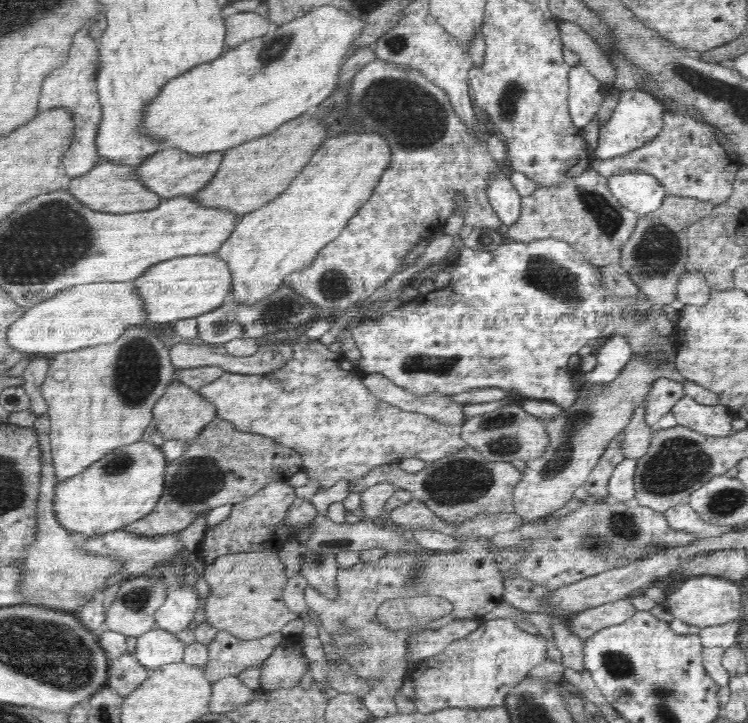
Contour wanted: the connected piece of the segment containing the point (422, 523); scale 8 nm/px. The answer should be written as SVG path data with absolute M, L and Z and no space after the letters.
M417 499L409 504L394 508L394 510L387 514L387 519L392 521L394 525L401 525L408 530L426 529L450 536L452 533L455 533L457 527L456 524L446 522L434 515L432 510L429 510L424 503Z

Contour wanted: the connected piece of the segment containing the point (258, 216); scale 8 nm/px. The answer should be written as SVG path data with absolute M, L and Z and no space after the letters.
M372 132L341 133L326 138L308 164L292 179L292 184L268 204L243 215L236 223L232 236L215 252L228 265L232 275L232 288L228 299L254 306L256 302L274 294L292 272L308 268L318 252L340 236L348 221L370 198L382 173L388 168L390 156L392 152L384 138Z

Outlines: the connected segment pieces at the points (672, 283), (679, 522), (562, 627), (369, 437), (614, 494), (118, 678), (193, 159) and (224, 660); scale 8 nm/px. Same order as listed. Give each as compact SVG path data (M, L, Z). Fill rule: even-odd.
M667 195L660 208L646 214L646 216L639 217L635 232L628 242L622 246L619 264L639 288L639 293L648 297L650 303L654 305L652 319L656 321L655 331L660 336L669 337L675 331L677 324L677 321L672 321L666 318L665 314L659 312L659 308L669 305L677 299L676 286L680 275L686 271L686 228L708 216L714 206L709 201Z
M688 502L678 504L662 514L666 516L668 526L693 534L696 539L718 537L731 530L730 526L718 526L700 521L698 514L689 506Z
M558 616L553 617L553 637L556 647L560 650L560 652L562 652L563 658L561 662L565 668L572 668L572 670L584 670L584 640L570 632L567 619L563 619Z
M300 338L292 342L294 356L280 370L268 374L234 374L225 372L220 378L199 388L197 393L211 402L216 416L231 422L235 430L258 434L273 439L276 443L292 449L302 457L302 471L310 481L320 484L320 489L332 488L340 480L352 483L366 477L377 466L388 465L402 458L416 457L426 464L448 457L466 448L461 438L460 425L438 422L425 414L406 412L376 398L362 382L363 371L353 372L340 368L344 360L341 352L332 352L319 339Z
M624 458L613 471L608 484L609 500L614 503L633 503L635 500L634 476L638 459Z
M126 652L110 662L107 684L125 697L149 677L149 671L137 661L135 653Z
M177 148L158 151L152 154L152 156L145 158L137 166L137 179L146 188L161 196L162 199L193 195L202 190L212 180L214 174L218 172L223 156L223 151L198 154L198 156L186 154Z
M220 630L207 645L205 677L213 683L225 676L237 676L243 670L259 667L283 638L284 635L278 632L256 640L242 640L226 630Z

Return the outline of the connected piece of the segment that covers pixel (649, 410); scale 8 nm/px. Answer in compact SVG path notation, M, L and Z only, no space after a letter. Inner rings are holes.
M667 378L655 380L643 398L645 421L648 426L656 427L658 420L671 412L673 406L685 394L683 383Z

